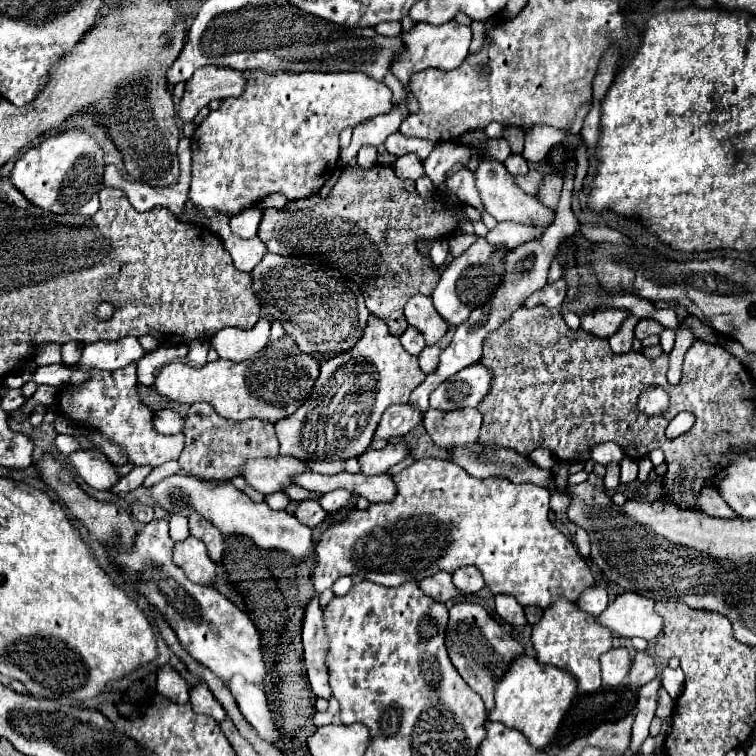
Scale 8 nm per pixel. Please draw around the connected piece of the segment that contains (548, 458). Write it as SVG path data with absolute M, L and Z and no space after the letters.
M546 448L535 449L529 457L532 463L543 469L551 469L557 462L552 452Z

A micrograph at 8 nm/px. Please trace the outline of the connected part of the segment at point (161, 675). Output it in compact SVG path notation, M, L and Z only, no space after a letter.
M170 665L158 669L158 693L174 703L188 703L188 685Z

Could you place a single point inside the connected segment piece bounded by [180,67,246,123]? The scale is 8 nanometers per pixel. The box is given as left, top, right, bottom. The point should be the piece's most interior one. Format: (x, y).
(209, 83)

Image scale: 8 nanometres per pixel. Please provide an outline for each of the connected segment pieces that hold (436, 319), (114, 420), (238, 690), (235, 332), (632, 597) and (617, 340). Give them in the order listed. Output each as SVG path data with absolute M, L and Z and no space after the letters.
M412 295L404 307L404 315L408 325L416 327L428 345L434 345L444 337L448 331L448 323L436 313L432 305L432 297L426 295Z
M136 363L128 365L124 369L116 369L116 371L100 371L100 369L90 369L92 379L82 383L82 385L68 385L60 391L58 401L54 407L60 409L62 415L70 417L72 421L76 421L82 427L96 427L102 431L102 435L110 437L114 443L118 443L120 447L124 447L128 451L128 457L134 465L162 465L166 461L178 459L182 449L184 449L184 437L182 433L178 435L160 435L154 427L152 427L152 411L140 403L140 397L136 393Z
M236 675L236 677L232 677L232 681L228 681L228 689L238 703L240 713L258 731L258 735L262 739L266 739L268 743L276 743L278 725L276 725L272 711L268 709L268 701L266 701L262 685L250 683L244 677Z
M260 319L250 331L240 331L234 327L222 329L220 333L216 333L216 337L212 337L210 345L222 359L244 361L266 347L268 335L270 335L270 321Z
M626 591L598 617L598 623L620 637L654 639L662 631L662 617L654 609L654 601L638 593Z
M628 315L626 319L624 319L624 323L620 325L620 329L608 339L608 343L610 343L610 347L612 347L612 351L630 351L630 347L632 347L632 341L634 341L634 327L638 325L638 321L641 318L636 317L636 315Z

